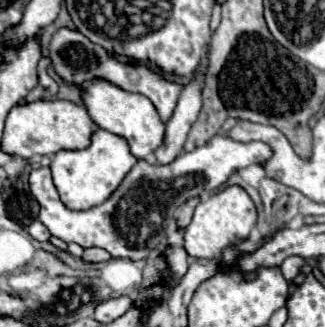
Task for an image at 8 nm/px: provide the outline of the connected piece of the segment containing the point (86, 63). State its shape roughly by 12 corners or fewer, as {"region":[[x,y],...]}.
{"region":[[60,28],[48,58],[66,84],[106,80],[150,98],[164,122],[180,84]]}

